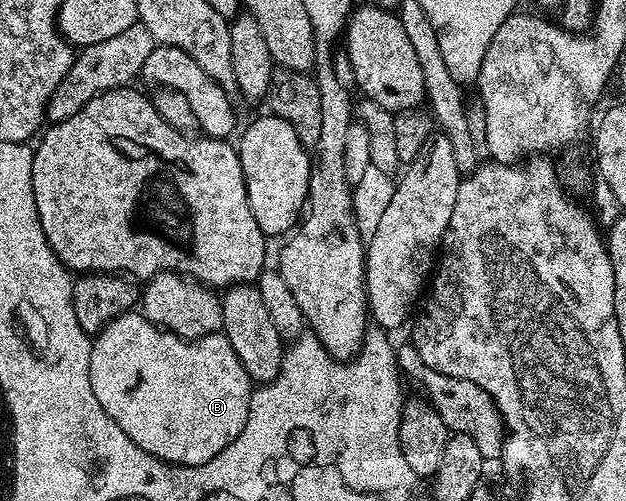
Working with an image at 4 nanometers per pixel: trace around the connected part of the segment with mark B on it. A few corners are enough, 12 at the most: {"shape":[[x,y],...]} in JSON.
{"shape":[[140,312],[92,338],[91,391],[143,451],[205,465],[247,423],[224,332]]}

